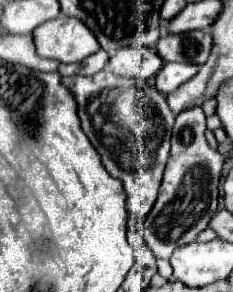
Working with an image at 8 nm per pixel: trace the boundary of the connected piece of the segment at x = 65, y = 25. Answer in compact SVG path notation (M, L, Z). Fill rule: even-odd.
M69 16L55 18L35 28L33 40L41 58L59 62L81 62L99 50L99 42L89 28Z

